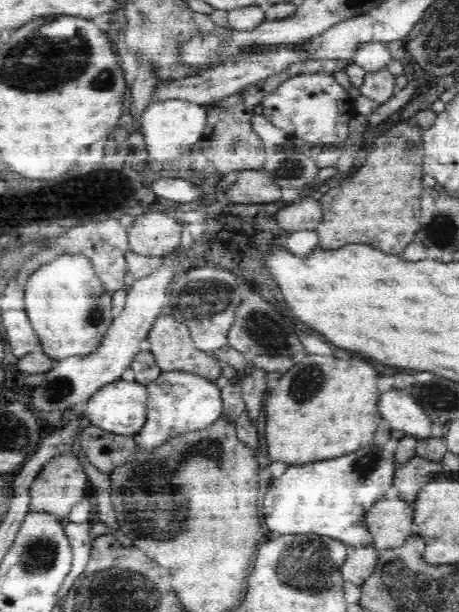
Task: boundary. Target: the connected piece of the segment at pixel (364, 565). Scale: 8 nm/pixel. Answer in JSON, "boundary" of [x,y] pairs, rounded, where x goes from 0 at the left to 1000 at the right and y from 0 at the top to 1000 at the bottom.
{"boundary":[[[813,891],[773,894],[769,904],[754,910],[752,920],[743,925],[749,949],[786,959],[817,933],[821,917],[826,917],[826,902]]]}

